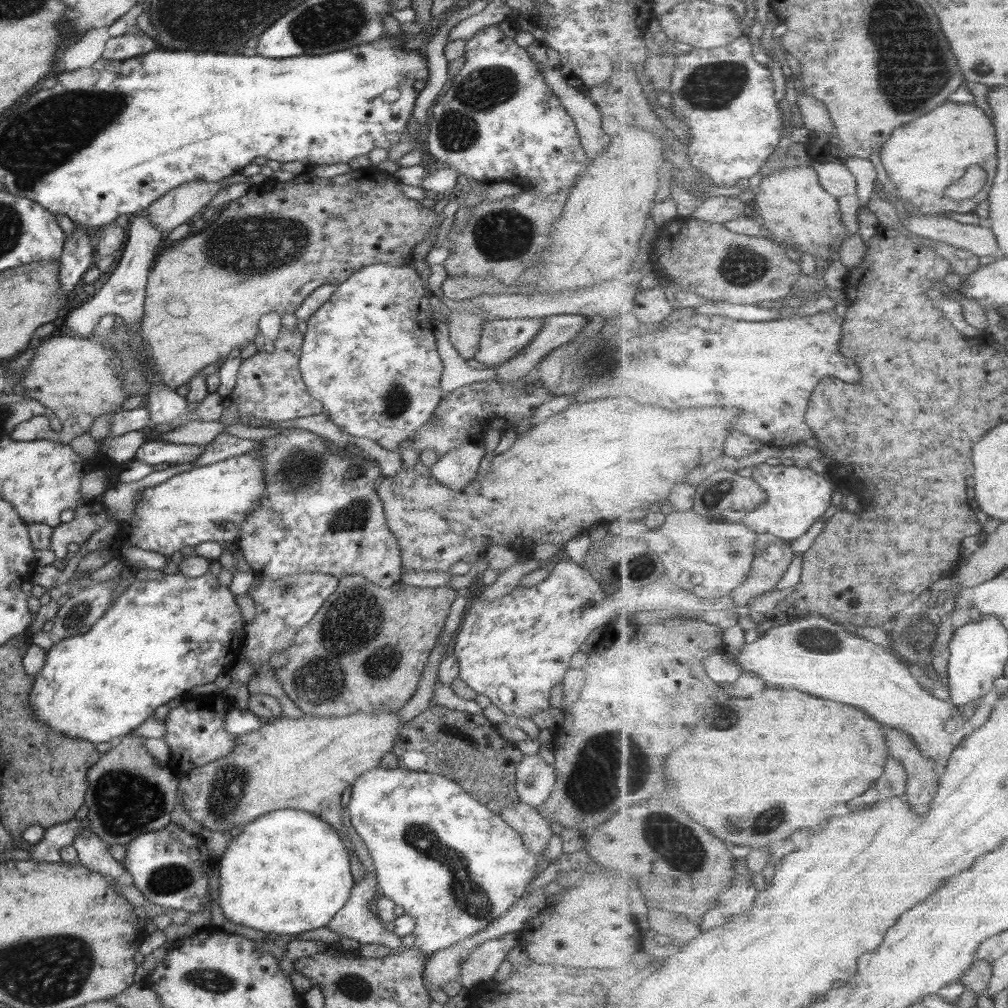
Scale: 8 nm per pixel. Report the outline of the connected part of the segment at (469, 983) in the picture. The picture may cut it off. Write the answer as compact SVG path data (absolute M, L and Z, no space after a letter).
M511 932L475 947L463 963L459 963L456 982L468 990L487 983L497 973L499 965L506 960L508 950L518 945L519 932Z

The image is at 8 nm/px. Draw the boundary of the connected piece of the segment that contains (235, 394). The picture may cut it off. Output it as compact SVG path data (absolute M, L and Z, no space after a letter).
M281 326L277 338L272 341L272 345L274 346L274 350L271 353L257 350L254 355L241 361L234 387L223 402L224 406L229 405L229 403L235 406L235 419L228 426L249 425L249 418L251 418L251 416L257 420L280 423L295 418L315 416L321 412L325 412L322 408L322 404L306 391L300 370L298 369L302 334L297 331L296 327L289 330Z

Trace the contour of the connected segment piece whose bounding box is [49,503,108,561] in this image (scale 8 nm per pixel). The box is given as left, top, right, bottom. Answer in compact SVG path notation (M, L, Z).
M101 505L75 506L73 519L67 523L59 523L52 527L49 550L55 553L55 560L65 558L67 544L81 545L94 530L101 528L108 516L102 511Z

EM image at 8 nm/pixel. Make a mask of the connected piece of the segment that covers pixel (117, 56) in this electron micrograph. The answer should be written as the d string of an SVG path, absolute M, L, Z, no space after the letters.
M142 31L135 36L125 34L116 37L109 37L104 44L101 56L107 60L127 60L136 56L141 56L145 52L151 52L155 44L145 36L147 32Z

